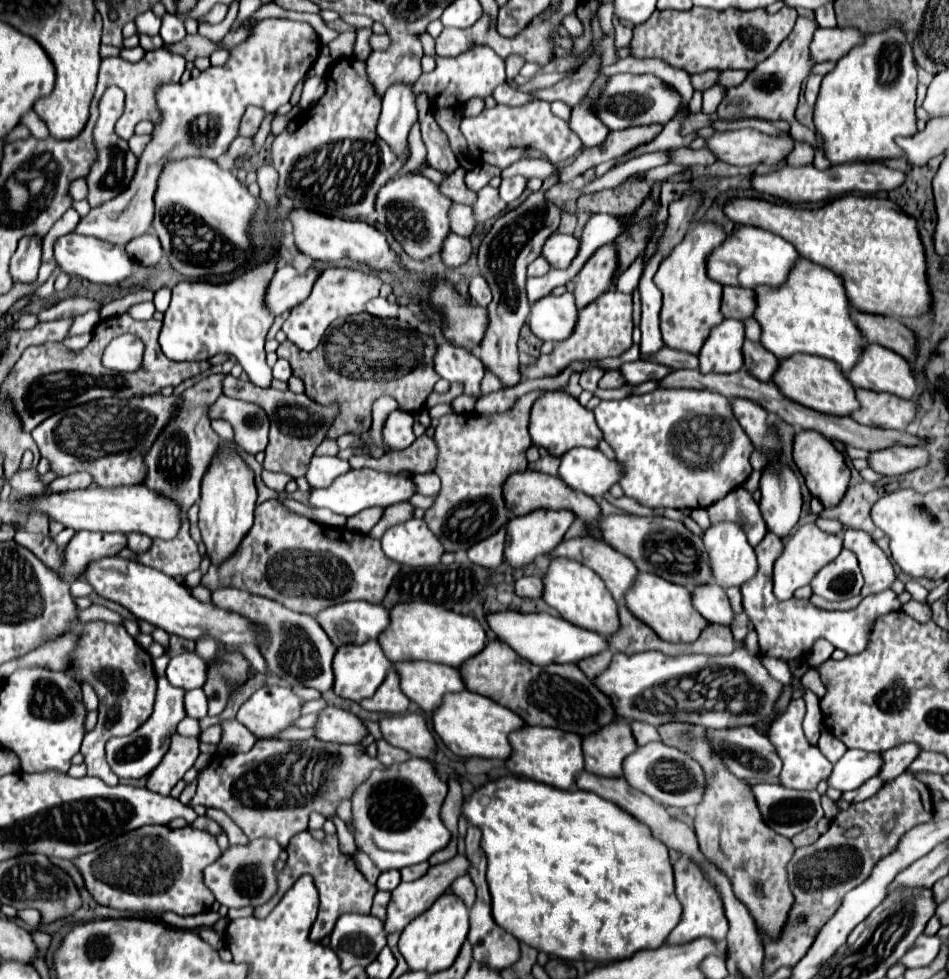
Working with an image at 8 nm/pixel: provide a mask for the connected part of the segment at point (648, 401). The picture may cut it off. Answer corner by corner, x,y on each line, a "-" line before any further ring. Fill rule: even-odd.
657,388
643,396
603,400
595,410
605,442
625,464
621,488
649,508
707,508
751,474
751,440
731,412
731,402
707,390
-
681,458
707,462
707,468
687,468

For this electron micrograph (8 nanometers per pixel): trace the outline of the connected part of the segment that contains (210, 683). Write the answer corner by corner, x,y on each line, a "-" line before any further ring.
219,650
217,660
219,662
209,668
209,676
203,686
209,700
209,712
207,712
209,716
217,716
223,712
223,708
227,706
231,688
235,684
247,682
247,670
251,666
237,650
233,652

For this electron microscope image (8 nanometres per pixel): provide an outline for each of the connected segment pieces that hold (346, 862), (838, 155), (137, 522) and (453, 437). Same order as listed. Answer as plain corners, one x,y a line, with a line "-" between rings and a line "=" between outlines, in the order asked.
301,832
301,834
297,834
297,836
291,838
291,842
289,842
289,846
287,846
287,854
289,854
289,858
287,858
287,862
285,862
285,868
279,872
279,890
275,892
275,896
273,896
267,904
255,908
255,916
257,916
257,918
265,918
265,916
277,906
279,898
281,898
281,896
297,882
297,878
303,876
303,874
313,876
313,884
315,884
315,888
317,888
317,892
319,892
319,900
321,900
321,904
319,904
319,916
317,916
315,924
313,924
313,928
311,928
309,940
319,942
319,940
323,940
325,936
329,936
329,934
331,934
331,928
335,926
335,920
337,920
343,912
369,914
371,902
373,902
373,896
375,896
377,888
365,880
365,876
359,872
359,868
357,868
357,864
355,864
355,860
353,860
351,856
341,854
339,844
337,844
337,836
327,836
325,842
319,842
319,840
315,840
309,832
=
899,26
883,32
883,34
867,34
865,36
865,42
861,46
855,46
851,52
847,52
835,66
833,72
829,72
825,78
823,78
823,84
821,84
821,90
819,90
819,96
817,96
817,102
815,102
815,112
813,112
813,124
815,124
815,130
817,134
821,136
823,140
823,154
825,158
831,162
831,164
847,164
847,162
857,162
857,160
889,160
889,158
901,158
903,156
903,150
895,144
895,138
897,136
913,136
917,132
917,126
915,126
915,88
917,88
917,68
915,68
915,60
913,60
913,52
911,52
911,46
903,34
903,30
899,30
=
145,484
137,486
117,486
117,488
99,488
89,486
79,492
47,494
35,502
37,510
47,512
51,520
57,520
73,530
95,530
95,532
139,532
149,538
171,540
181,528
179,504
175,500
163,498
163,494
147,488
=
529,392
519,396
507,412
497,414
445,414
435,428
439,462
435,472
441,478
441,494
425,512
429,530
441,540
445,552
465,552
479,540
489,538
507,522
502,486
513,472
527,468
525,452
531,446
527,432
529,410
541,394

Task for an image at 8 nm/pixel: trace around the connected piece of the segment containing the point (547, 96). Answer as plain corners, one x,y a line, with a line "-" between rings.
593,54
579,70
577,74
573,74
571,78
565,78
561,82
557,82
555,86
551,88
545,88
541,92
537,92
535,96
539,100
547,100
547,102
555,102
555,100
561,100
565,104
569,104
571,108
575,104
579,104
579,100
587,94
591,82
597,78
599,74
599,68
601,68
601,58
599,54

